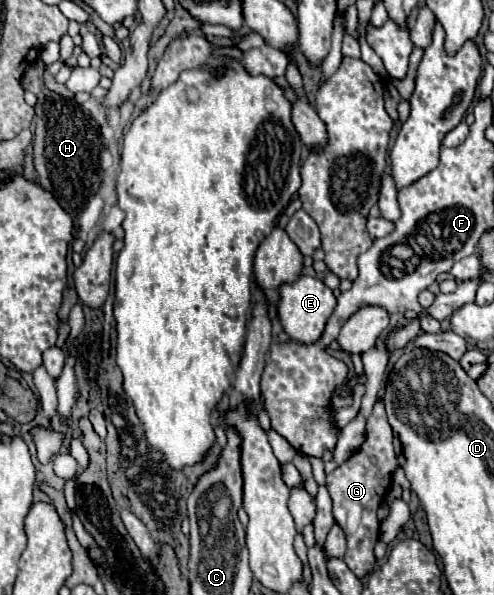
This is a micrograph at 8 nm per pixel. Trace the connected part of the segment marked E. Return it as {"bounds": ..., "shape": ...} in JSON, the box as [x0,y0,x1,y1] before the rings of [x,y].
{"bounds":[276,276,336,344],"shape":[[[300,276],[292,284],[282,284],[278,292],[280,292],[280,300],[276,308],[278,308],[278,318],[284,332],[296,342],[304,342],[304,344],[316,342],[324,332],[324,324],[332,314],[332,308],[336,306],[336,298],[332,290],[326,288],[324,282],[314,276]]]}

